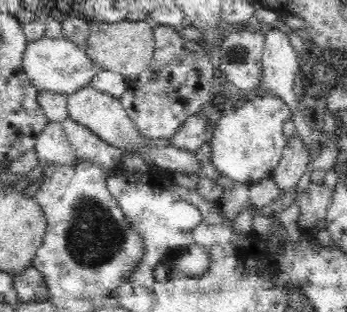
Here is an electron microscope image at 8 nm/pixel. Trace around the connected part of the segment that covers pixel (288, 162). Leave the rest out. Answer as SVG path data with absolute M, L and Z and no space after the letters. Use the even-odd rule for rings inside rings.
M295 133L292 146L284 152L284 158L281 159L273 176L280 194L287 194L287 192L295 190L299 178L307 170L311 156L312 151L306 148L304 142Z

